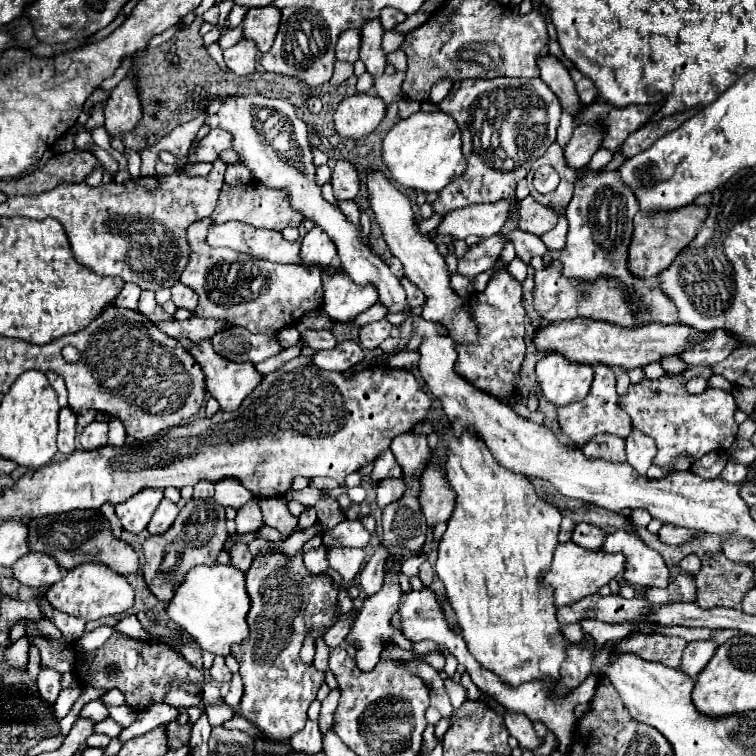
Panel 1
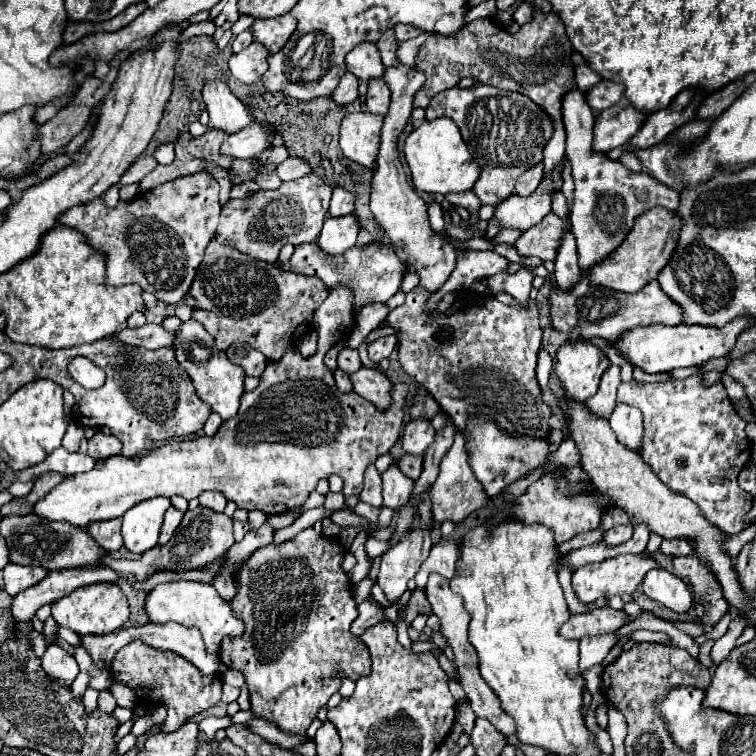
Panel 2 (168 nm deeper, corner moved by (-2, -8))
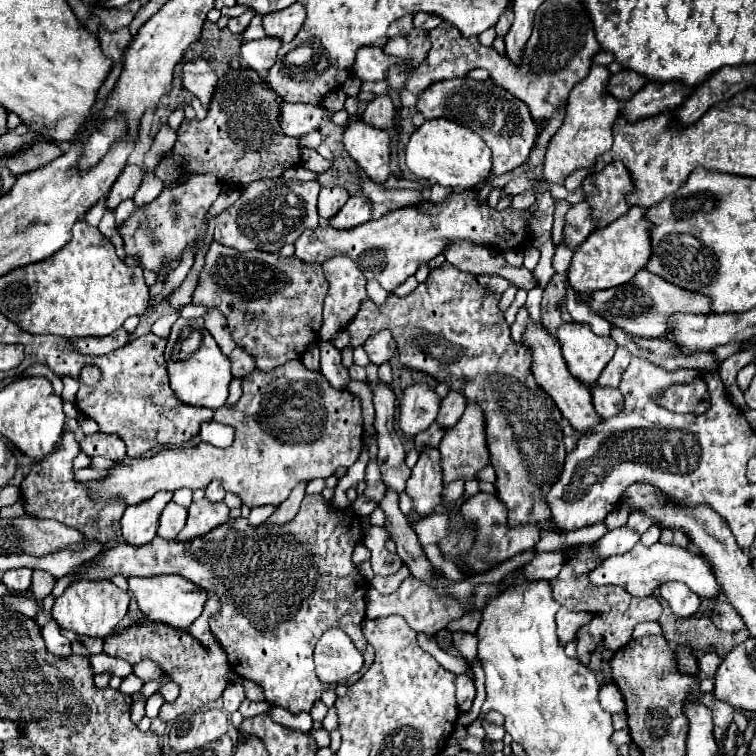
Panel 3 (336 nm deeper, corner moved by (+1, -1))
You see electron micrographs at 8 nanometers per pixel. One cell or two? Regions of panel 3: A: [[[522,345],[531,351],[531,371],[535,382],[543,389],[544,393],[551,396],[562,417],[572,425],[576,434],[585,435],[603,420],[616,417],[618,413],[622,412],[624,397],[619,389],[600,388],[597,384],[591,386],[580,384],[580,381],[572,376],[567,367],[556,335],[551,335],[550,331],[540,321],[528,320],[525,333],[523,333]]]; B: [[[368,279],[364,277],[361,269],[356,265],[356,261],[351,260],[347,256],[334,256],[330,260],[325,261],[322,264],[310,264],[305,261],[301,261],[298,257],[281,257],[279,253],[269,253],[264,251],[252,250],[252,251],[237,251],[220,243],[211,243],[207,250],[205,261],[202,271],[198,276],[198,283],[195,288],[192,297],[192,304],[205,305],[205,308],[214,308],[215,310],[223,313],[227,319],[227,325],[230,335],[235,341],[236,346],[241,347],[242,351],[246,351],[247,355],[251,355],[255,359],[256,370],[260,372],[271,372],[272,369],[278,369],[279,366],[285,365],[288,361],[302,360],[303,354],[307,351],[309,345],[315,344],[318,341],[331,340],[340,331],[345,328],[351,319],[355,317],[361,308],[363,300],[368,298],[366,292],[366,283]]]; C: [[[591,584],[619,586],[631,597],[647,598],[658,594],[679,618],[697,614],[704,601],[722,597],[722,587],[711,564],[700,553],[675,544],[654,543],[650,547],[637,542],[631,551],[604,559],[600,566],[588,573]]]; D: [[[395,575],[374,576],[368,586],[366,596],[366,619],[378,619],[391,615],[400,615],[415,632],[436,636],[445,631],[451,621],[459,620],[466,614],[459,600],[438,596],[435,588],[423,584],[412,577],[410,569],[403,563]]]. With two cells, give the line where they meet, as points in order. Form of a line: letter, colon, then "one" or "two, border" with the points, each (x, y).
A: two, border (590, 386), (592, 406), (603, 419)
B: two, border (322, 264), (328, 288), (321, 310), (319, 340)
C: two, border (658, 593), (659, 587), (665, 582), (680, 581), (703, 601)
D: two, border (410, 574), (389, 594), (381, 593), (370, 586)

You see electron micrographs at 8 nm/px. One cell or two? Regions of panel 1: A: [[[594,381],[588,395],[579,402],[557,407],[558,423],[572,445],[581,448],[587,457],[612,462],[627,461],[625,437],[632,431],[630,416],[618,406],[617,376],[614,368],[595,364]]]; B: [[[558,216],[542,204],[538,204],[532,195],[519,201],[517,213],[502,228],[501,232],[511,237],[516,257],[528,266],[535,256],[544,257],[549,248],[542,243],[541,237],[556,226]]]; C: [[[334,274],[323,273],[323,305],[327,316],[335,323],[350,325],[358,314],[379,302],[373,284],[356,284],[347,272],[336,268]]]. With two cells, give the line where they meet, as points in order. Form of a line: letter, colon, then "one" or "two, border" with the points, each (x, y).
A: two, border (623, 439), (614, 434), (600, 433), (594, 435), (583, 448)
B: two, border (517, 213), (516, 228), (540, 237)
C: one

